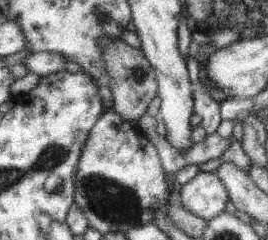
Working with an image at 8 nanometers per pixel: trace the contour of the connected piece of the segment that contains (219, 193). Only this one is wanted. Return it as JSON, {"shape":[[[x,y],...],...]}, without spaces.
{"shape":[[[199,172],[182,185],[180,196],[183,208],[206,220],[225,212],[230,200],[227,188],[213,172]]]}

